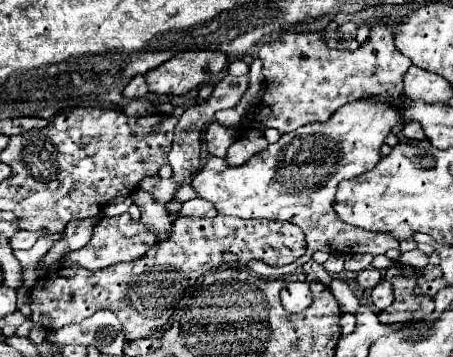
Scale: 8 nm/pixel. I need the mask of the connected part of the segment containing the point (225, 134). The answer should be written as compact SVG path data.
M209 123L207 133L205 133L205 143L207 151L213 153L215 157L225 157L229 145L231 145L231 129L215 123Z

